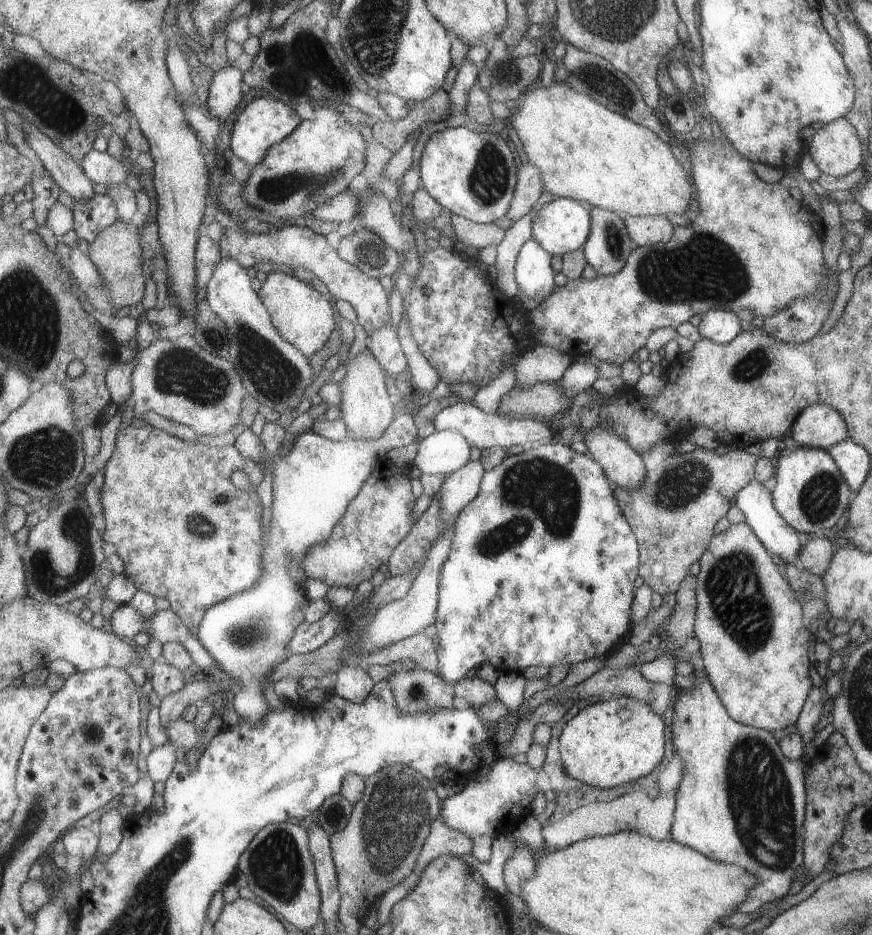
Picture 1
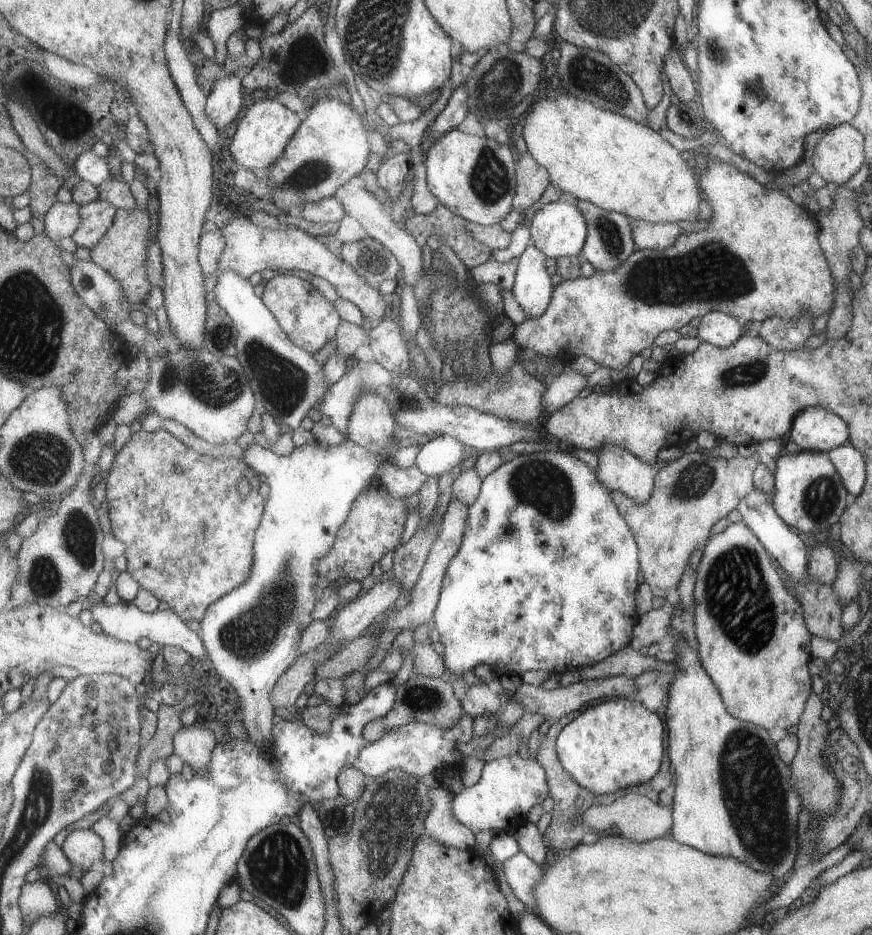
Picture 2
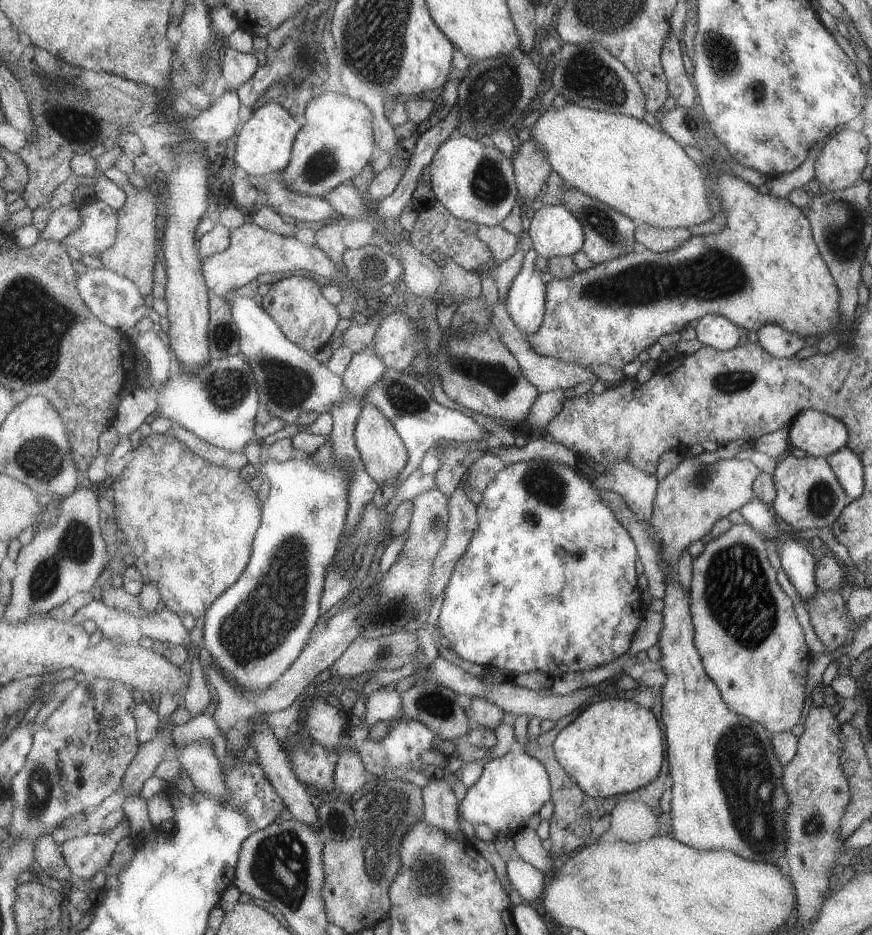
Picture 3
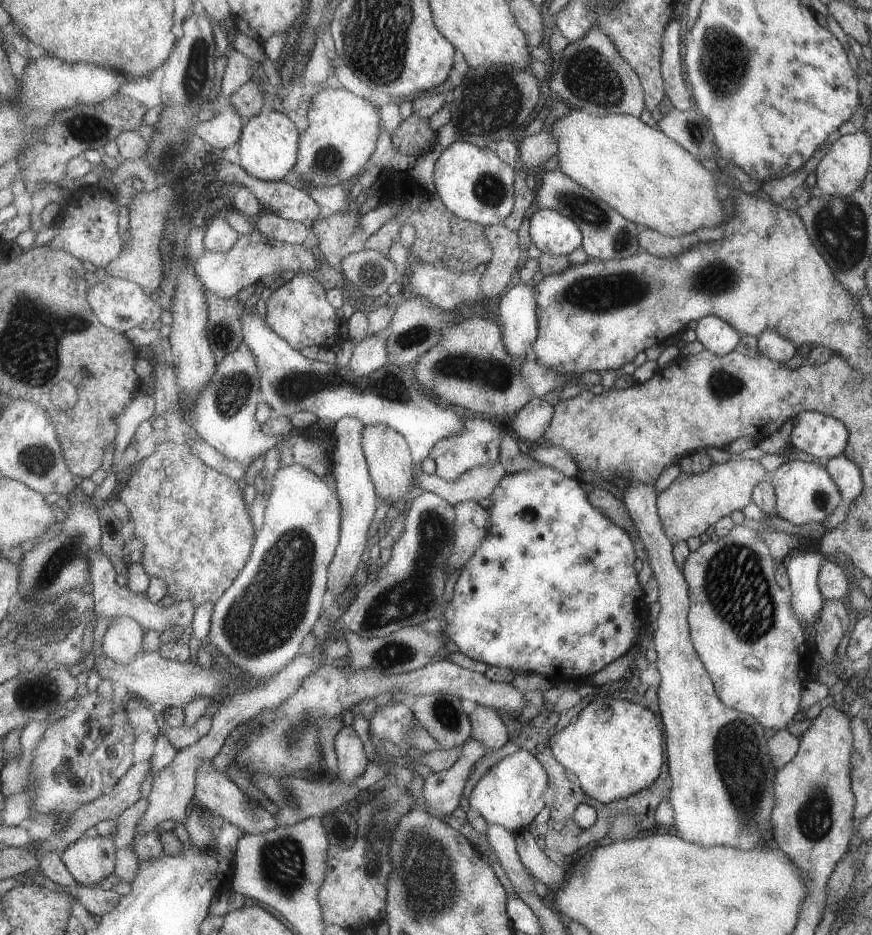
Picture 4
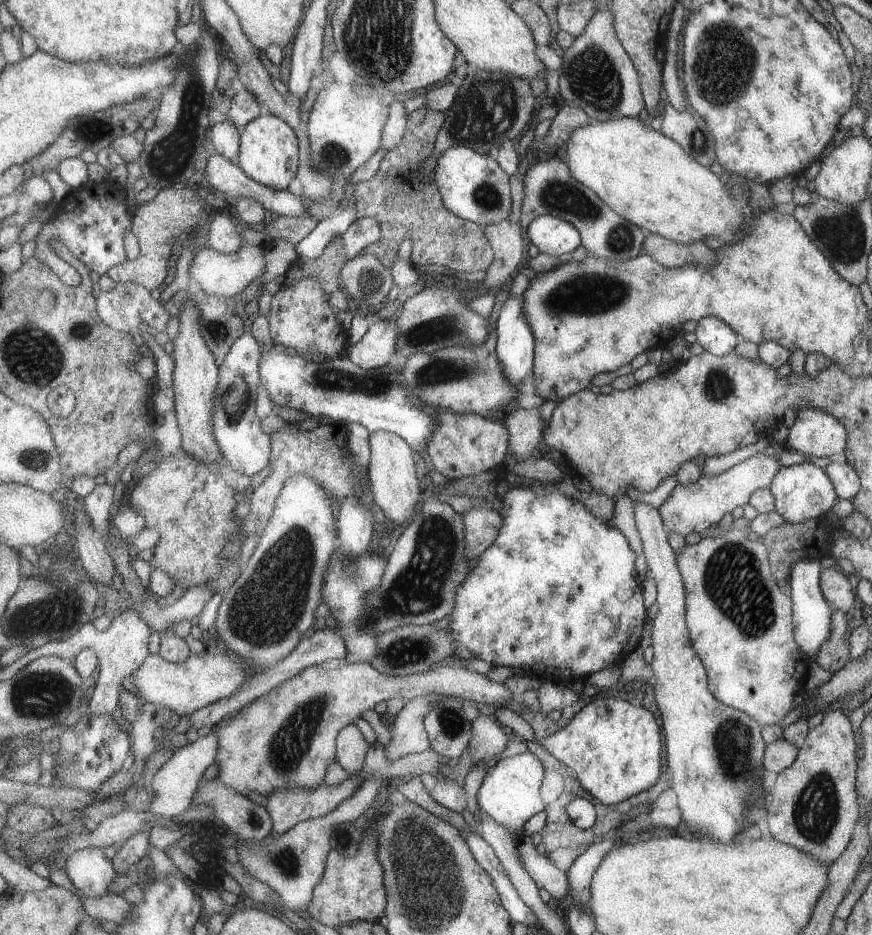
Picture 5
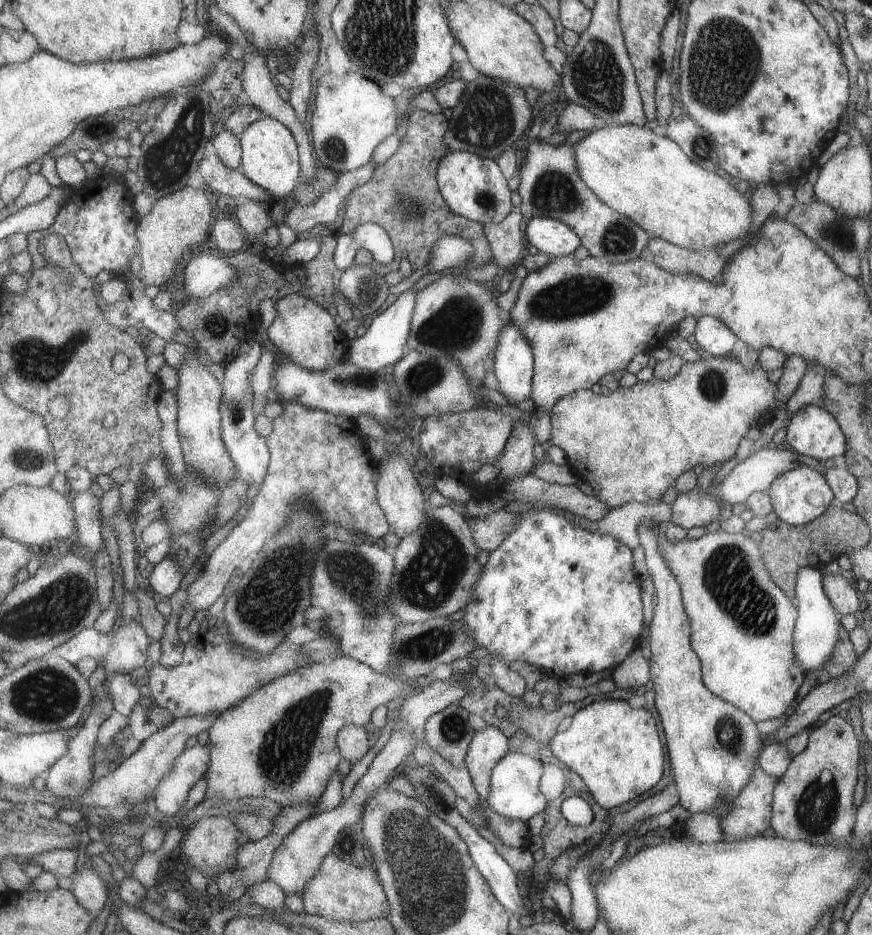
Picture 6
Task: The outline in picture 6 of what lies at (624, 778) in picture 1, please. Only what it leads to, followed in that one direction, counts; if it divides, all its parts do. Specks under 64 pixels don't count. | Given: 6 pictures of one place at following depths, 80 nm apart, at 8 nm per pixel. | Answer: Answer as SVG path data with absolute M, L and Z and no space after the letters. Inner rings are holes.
M596 700L572 714L571 723L563 732L556 732L549 741L550 751L587 786L596 803L604 809L625 804L643 795L661 778L663 746L659 742L657 724L647 710L633 710L624 700Z

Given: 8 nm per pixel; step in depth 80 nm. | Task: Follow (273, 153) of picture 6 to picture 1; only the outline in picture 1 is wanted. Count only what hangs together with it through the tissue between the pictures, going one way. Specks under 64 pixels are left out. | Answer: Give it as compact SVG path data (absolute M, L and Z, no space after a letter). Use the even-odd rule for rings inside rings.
M271 96L260 97L248 104L238 116L233 127L231 149L235 156L248 162L251 166L258 165L268 155L272 146L287 139L303 121L297 114L297 110L286 102Z

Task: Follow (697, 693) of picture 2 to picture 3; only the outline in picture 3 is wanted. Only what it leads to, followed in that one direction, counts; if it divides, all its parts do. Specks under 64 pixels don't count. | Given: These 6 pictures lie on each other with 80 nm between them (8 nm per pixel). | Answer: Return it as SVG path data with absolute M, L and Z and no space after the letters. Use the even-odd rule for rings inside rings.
M662 566L662 571L666 573L666 583L664 584L664 595L662 596L662 621L661 630L658 636L658 646L660 647L660 657L658 659L660 668L666 675L666 682L661 686L661 718L663 721L663 728L665 731L665 744L667 745L666 759L668 760L668 773L672 778L672 785L670 788L670 824L671 834L675 840L689 845L690 847L708 851L711 849L729 849L733 850L737 856L752 861L765 861L769 864L778 865L777 858L782 854L785 848L785 839L787 839L787 832L784 827L784 808L788 807L788 796L785 794L782 787L781 775L784 767L781 766L780 761L777 760L776 753L772 749L772 739L769 739L769 734L762 724L757 724L757 721L749 720L749 717L738 715L730 711L727 705L720 697L720 689L716 687L716 683L704 671L703 662L700 660L700 653L696 651L696 645L693 642L695 629L692 627L691 621L691 600L688 598L688 593L678 582L678 574L673 566Z

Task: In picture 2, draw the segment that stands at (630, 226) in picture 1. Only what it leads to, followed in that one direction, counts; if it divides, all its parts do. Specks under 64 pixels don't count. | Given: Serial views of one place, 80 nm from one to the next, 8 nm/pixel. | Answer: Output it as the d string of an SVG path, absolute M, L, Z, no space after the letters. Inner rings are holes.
M643 219L632 220L632 239L639 249L667 248L683 233L677 223L650 223Z

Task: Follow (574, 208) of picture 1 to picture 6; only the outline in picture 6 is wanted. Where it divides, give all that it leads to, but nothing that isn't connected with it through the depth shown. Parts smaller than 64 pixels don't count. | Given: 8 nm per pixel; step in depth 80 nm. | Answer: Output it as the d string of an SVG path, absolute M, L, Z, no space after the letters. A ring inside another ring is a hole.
M533 217L524 226L525 243L535 246L541 253L550 257L562 257L571 255L580 246L580 237L573 232L573 229L564 222L551 217Z

